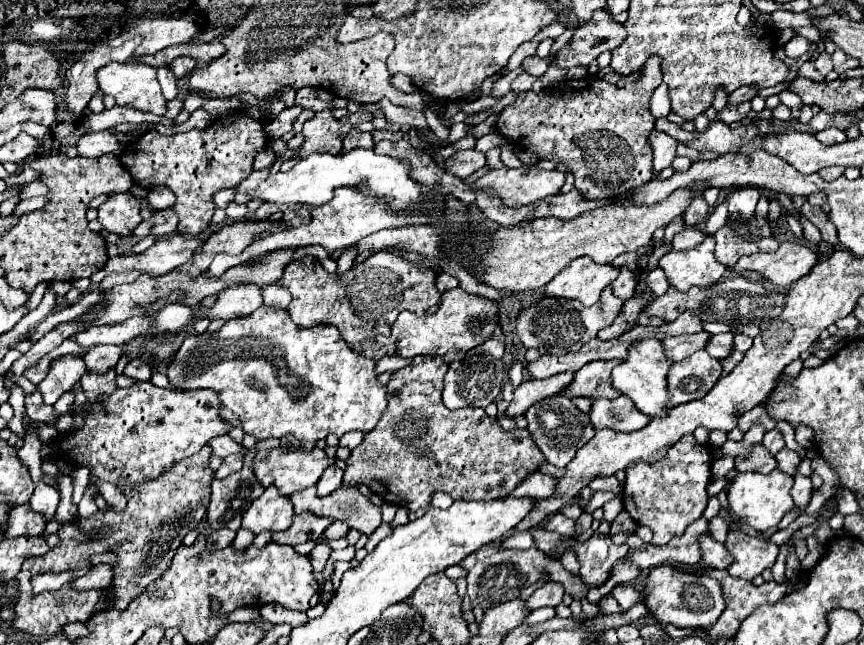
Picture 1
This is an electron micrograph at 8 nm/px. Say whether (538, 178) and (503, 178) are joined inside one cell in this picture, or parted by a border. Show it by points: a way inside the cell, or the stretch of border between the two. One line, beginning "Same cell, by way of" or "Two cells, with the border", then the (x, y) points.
Same cell, by way of (520, 182)

